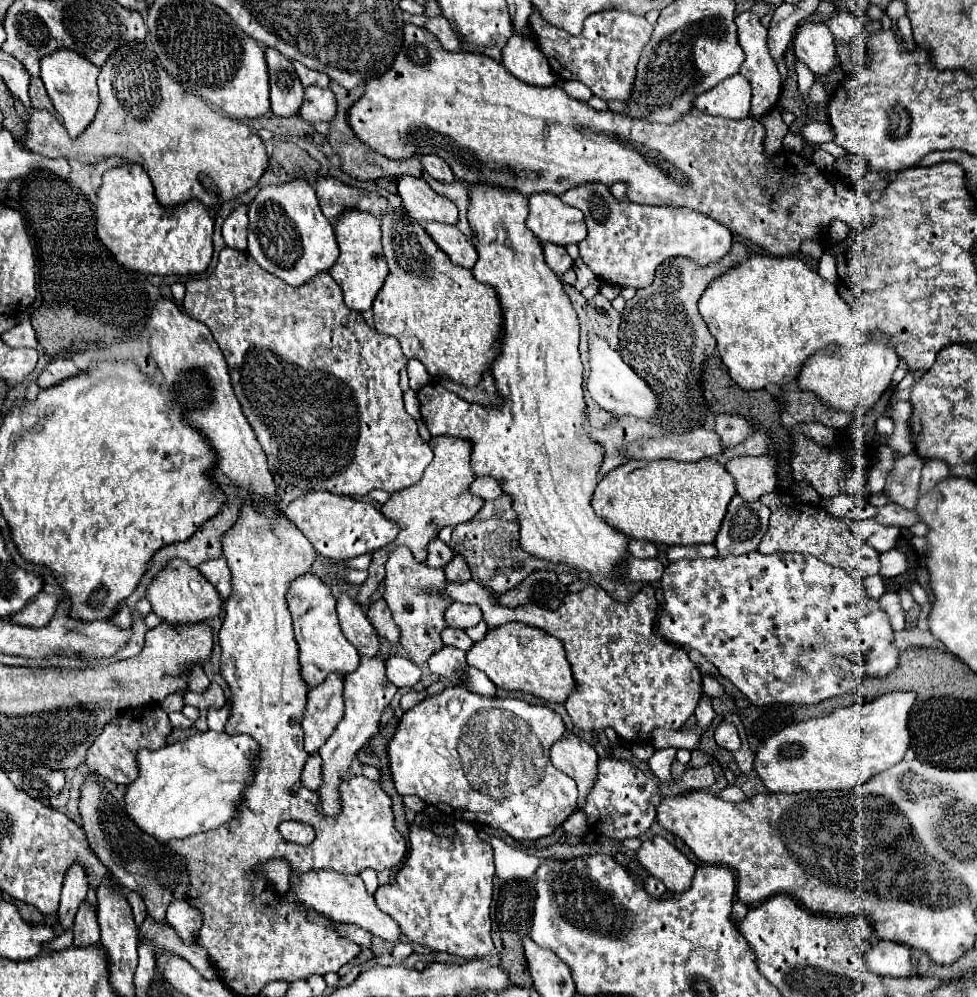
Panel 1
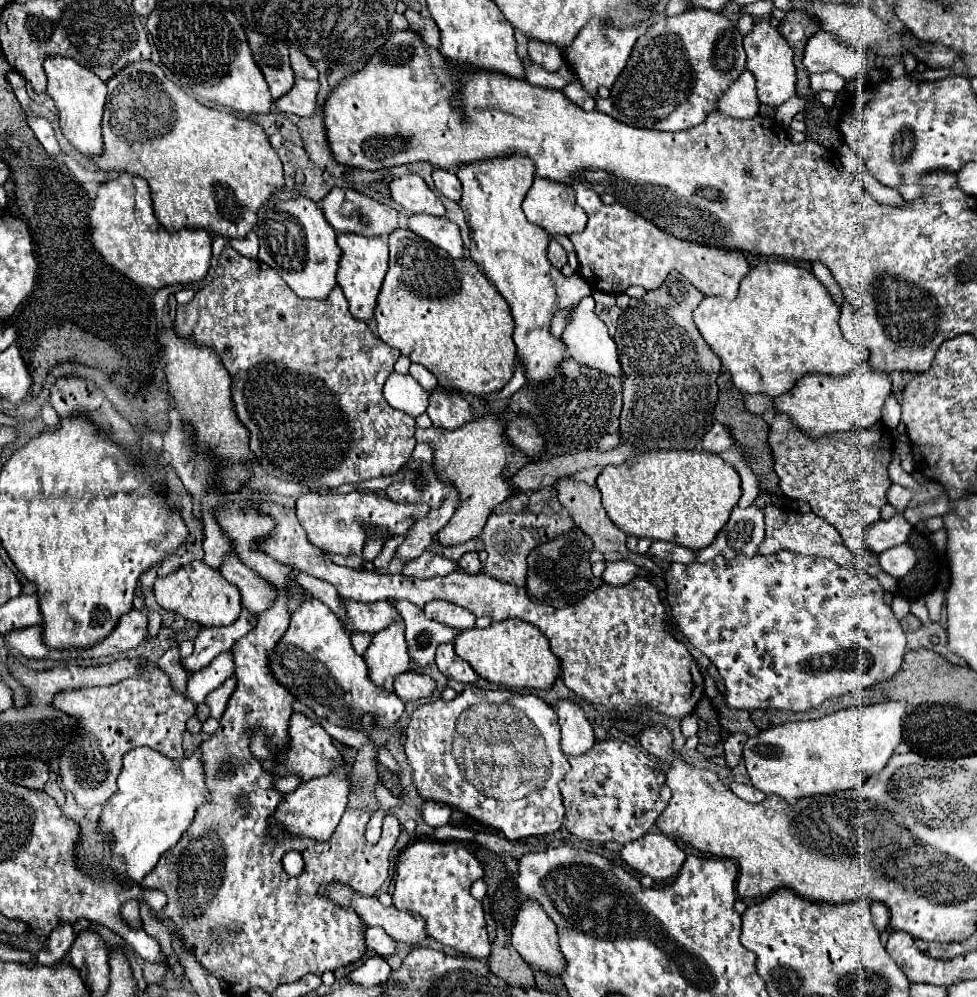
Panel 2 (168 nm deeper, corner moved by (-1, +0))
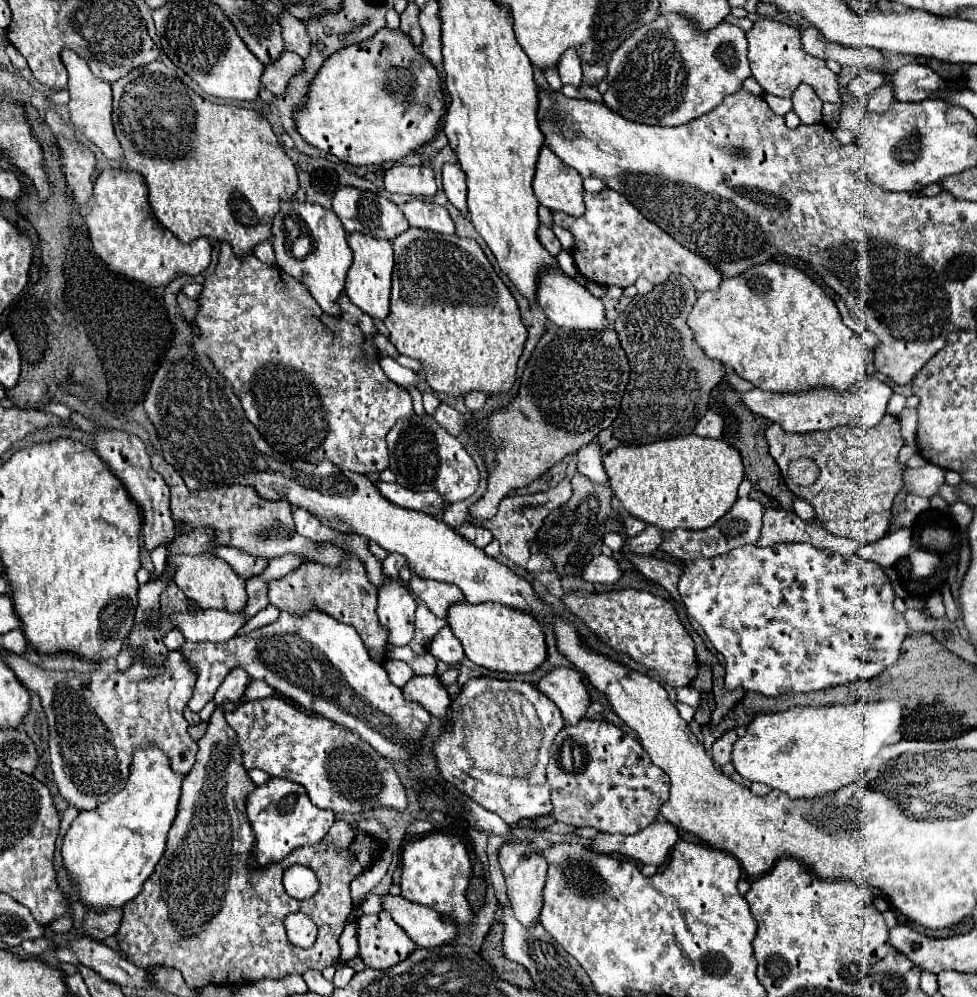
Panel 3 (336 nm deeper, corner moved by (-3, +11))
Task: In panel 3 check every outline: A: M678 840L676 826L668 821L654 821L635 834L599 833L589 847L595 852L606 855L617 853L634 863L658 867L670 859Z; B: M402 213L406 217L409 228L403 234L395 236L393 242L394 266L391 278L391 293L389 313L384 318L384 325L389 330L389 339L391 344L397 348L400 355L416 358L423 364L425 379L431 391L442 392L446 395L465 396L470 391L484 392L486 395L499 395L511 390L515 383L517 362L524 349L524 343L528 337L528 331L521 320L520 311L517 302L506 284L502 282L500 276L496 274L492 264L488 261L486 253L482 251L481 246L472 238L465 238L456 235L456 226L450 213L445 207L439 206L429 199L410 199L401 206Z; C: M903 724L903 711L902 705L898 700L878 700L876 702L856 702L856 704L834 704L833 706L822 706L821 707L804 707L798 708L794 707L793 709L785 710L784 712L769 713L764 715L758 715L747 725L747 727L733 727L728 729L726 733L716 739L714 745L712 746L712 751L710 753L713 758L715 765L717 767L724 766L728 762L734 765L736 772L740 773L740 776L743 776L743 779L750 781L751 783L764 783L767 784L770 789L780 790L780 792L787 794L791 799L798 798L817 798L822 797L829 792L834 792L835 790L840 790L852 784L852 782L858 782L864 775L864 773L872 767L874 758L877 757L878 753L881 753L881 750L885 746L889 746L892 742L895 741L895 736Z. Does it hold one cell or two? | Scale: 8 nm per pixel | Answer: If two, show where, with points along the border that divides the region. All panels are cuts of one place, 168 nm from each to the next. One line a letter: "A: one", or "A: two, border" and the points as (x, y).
A: one
B: two, border (409, 227), (429, 229), (444, 234), (455, 234)
C: two, border (747, 727), (746, 732), (733, 744), (731, 761)

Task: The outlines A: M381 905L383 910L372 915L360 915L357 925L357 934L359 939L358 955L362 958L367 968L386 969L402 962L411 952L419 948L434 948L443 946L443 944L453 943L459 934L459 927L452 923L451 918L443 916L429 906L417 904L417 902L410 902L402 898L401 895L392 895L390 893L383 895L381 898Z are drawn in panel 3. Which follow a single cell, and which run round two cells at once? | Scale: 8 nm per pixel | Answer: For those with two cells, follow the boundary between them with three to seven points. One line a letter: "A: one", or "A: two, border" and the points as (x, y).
A: two, border (383, 908), (399, 927), (417, 946)

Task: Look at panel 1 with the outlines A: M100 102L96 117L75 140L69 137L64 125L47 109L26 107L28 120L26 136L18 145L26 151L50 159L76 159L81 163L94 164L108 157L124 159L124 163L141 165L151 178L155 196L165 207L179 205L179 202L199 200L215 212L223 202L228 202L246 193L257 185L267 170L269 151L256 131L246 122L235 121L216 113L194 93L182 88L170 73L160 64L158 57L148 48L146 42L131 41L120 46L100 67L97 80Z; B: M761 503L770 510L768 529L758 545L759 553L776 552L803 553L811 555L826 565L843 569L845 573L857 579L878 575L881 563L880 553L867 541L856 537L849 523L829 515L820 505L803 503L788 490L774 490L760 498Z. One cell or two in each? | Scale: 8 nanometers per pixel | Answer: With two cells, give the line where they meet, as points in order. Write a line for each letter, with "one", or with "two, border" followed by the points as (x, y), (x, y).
A: one
B: one

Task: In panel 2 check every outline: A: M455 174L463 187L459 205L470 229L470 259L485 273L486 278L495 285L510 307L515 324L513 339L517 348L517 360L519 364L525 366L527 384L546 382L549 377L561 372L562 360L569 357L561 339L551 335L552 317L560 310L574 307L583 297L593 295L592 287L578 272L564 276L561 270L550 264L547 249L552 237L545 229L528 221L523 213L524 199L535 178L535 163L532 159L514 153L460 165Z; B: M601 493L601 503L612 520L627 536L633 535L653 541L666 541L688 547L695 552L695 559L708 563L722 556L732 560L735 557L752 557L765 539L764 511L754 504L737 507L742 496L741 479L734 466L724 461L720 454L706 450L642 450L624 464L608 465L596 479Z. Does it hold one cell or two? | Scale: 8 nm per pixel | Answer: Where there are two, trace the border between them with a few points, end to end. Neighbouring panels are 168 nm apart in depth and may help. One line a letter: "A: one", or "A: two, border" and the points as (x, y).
A: one
B: two, border (736, 506), (731, 509), (729, 517), (717, 531), (711, 543), (694, 551)

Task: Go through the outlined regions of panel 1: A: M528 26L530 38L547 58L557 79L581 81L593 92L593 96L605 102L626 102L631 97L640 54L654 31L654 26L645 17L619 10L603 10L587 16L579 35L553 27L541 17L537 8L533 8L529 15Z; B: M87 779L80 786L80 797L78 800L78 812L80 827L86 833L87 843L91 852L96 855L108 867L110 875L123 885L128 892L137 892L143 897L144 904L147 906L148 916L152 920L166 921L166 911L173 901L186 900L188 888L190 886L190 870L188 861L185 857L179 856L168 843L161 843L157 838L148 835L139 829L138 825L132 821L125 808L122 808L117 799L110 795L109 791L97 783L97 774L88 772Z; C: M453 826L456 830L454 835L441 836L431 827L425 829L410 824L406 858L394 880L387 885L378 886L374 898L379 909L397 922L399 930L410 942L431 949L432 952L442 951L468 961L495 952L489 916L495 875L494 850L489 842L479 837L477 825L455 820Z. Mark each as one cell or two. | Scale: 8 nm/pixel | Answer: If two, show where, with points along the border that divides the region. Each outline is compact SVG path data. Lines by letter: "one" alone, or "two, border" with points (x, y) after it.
A: one
B: one
C: one

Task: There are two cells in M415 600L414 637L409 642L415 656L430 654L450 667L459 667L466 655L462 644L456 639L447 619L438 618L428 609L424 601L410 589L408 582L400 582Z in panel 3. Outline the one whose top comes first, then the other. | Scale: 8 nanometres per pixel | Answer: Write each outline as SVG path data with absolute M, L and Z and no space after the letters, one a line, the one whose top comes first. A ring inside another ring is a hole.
M400 582L407 593L415 600L417 608L415 610L414 617L414 637L409 642L410 648L415 656L423 656L430 654L430 644L434 639L434 636L438 634L443 626L449 626L447 619L438 618L433 612L428 609L424 601L410 589L408 582Z
M443 626L430 644L430 655L450 667L459 667L466 655L449 626Z

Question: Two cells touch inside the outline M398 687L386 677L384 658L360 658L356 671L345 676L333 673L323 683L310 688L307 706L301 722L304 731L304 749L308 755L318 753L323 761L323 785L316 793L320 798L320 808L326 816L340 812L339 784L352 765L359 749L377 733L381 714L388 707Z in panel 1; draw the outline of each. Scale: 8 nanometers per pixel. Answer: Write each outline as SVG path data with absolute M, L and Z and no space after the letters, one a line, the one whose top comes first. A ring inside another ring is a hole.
M360 658L356 671L347 674L344 682L344 715L333 734L321 749L319 755L323 761L323 785L316 793L320 798L320 808L326 816L334 816L340 812L339 784L345 778L345 773L352 765L359 749L377 733L381 721L381 714L388 707L398 687L386 677L384 658Z
M333 673L323 683L310 688L301 722L304 749L308 755L318 753L333 734L344 715L344 673Z

